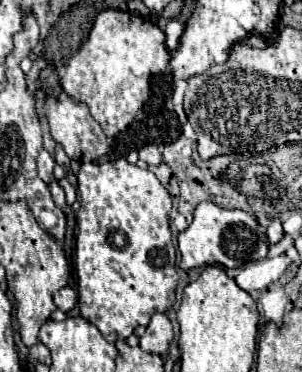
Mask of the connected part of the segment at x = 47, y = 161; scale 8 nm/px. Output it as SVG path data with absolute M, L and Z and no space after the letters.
M43 149L41 153L39 153L39 157L37 157L37 171L39 171L39 177L49 185L51 181L55 181L55 177L53 177L53 165L55 165L55 161L53 161L53 157Z

